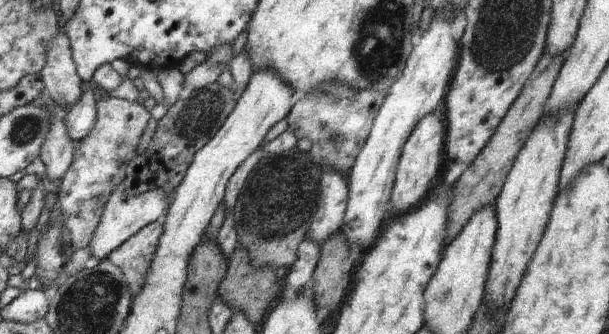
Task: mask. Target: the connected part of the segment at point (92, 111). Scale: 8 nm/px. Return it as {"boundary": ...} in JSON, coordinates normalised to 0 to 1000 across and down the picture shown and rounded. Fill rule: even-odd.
{"boundary":[[[135,240],[135,254],[143,266],[135,269],[136,281],[133,281],[128,305],[117,317],[113,332],[107,332],[108,347],[103,350],[108,395],[122,428],[138,419],[158,371],[159,278],[158,269],[146,263],[146,249]]]}

